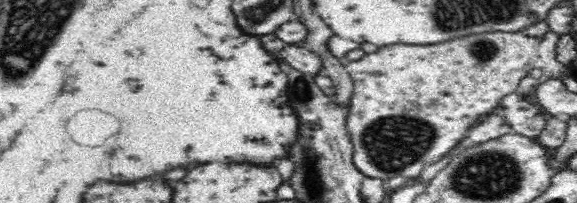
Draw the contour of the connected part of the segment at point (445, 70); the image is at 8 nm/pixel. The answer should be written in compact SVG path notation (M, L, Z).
M546 20L526 30L504 34L476 34L434 46L386 46L374 54L348 62L344 67L353 82L346 128L352 141L352 163L364 176L387 181L394 176L416 178L424 166L438 162L462 138L480 116L498 108L500 100L519 88L520 81L540 64L539 44L549 31Z

